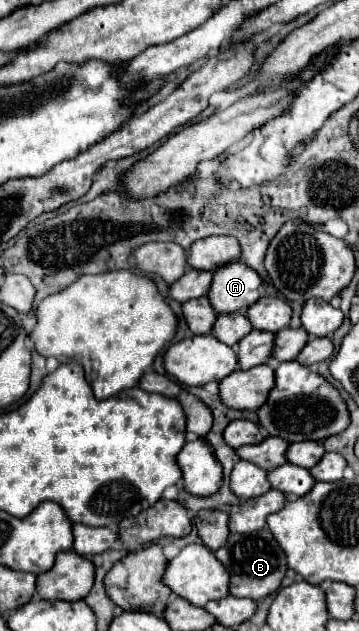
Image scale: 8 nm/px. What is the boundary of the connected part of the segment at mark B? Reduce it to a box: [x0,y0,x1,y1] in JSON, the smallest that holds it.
[214,526,288,602]

